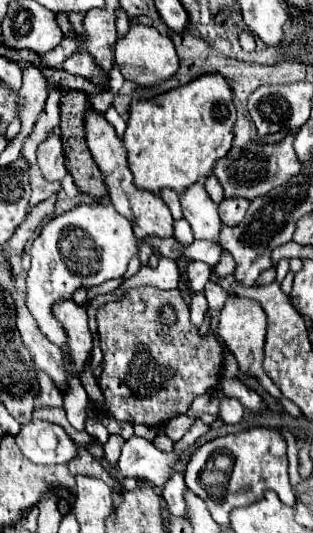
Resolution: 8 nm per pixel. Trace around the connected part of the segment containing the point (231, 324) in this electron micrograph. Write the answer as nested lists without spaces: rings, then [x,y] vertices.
[[[230,296],[224,304],[224,308],[218,314],[218,324],[216,324],[216,332],[220,336],[220,340],[226,344],[226,348],[236,356],[240,372],[254,376],[262,388],[272,396],[272,398],[282,398],[282,392],[278,390],[278,386],[264,374],[262,368],[262,358],[264,358],[264,336],[266,336],[266,314],[264,310],[258,306],[258,302],[254,300],[246,300],[240,296]]]

